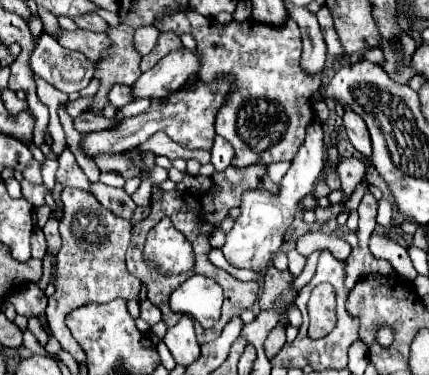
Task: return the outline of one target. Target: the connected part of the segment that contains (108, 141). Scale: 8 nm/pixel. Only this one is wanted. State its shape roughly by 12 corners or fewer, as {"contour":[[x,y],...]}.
{"contour":[[230,80],[196,82],[154,100],[144,114],[82,134],[90,160],[166,132],[210,150]]}

